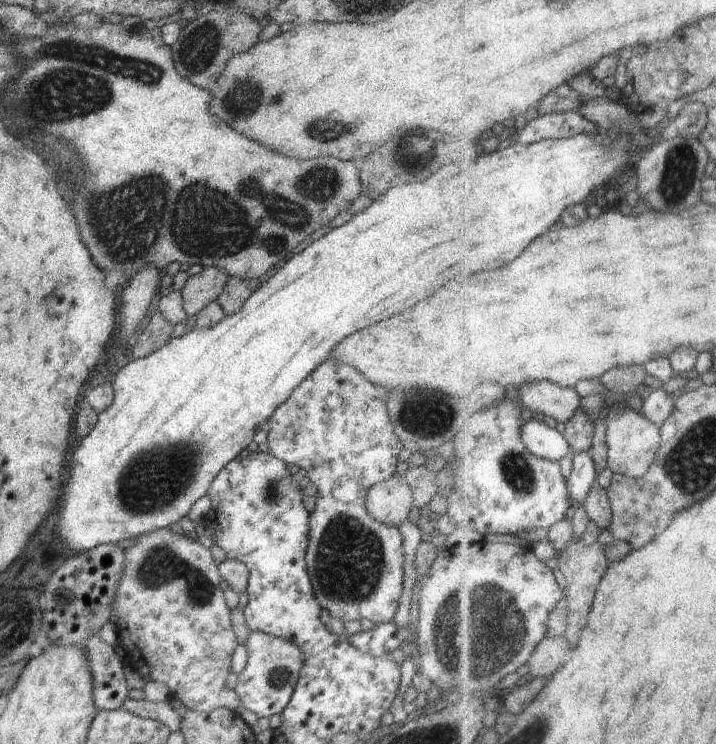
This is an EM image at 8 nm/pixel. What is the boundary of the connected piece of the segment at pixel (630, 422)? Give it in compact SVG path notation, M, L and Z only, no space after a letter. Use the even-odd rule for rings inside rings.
M620 402L613 406L607 425L609 467L615 474L635 479L646 476L661 450L663 440L660 425L650 420L650 417L647 417L642 411L635 411L628 404L620 404Z

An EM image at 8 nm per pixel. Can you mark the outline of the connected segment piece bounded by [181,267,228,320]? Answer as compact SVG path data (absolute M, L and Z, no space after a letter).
M206 267L188 278L181 293L183 307L190 320L207 304L217 300L227 285L227 276L222 269Z

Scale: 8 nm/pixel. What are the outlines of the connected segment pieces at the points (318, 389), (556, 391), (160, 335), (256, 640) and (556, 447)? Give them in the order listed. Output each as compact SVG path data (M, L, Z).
M332 358L326 359L322 364L319 364L293 391L290 398L281 404L270 417L269 423L266 425L268 429L267 443L269 446L269 453L276 458L279 458L285 464L292 464L292 466L298 466L302 470L306 470L308 478L312 481L312 484L316 486L318 496L315 501L314 510L309 513L309 545L305 556L307 564L308 574L312 583L314 596L318 601L318 604L324 610L328 610L329 615L332 618L338 618L344 622L352 622L352 620L370 620L375 622L376 625L382 623L390 623L394 618L394 612L398 608L398 600L402 594L402 582L404 582L404 551L402 549L402 535L395 526L382 524L375 518L370 516L370 513L365 507L365 496L367 490L376 483L385 481L392 475L396 474L396 464L400 458L400 450L403 450L400 446L401 442L396 431L390 422L388 416L388 410L386 410L386 402L384 402L384 396L386 390L380 388L380 386L374 386L370 384L368 380L354 370L350 365L342 364Z
M534 381L521 388L521 397L526 408L535 413L552 416L567 423L582 406L582 396L577 388L565 387L552 381Z
M160 311L152 317L147 327L139 331L133 338L133 356L135 359L147 357L150 353L162 348L169 340L173 325L170 324Z
M252 631L247 639L248 660L245 669L238 675L235 691L244 708L259 718L270 718L288 706L300 676L305 656L290 641L260 631Z
M525 421L522 426L522 438L528 450L543 459L560 462L564 456L573 455L569 440L560 430L548 426L544 421Z

